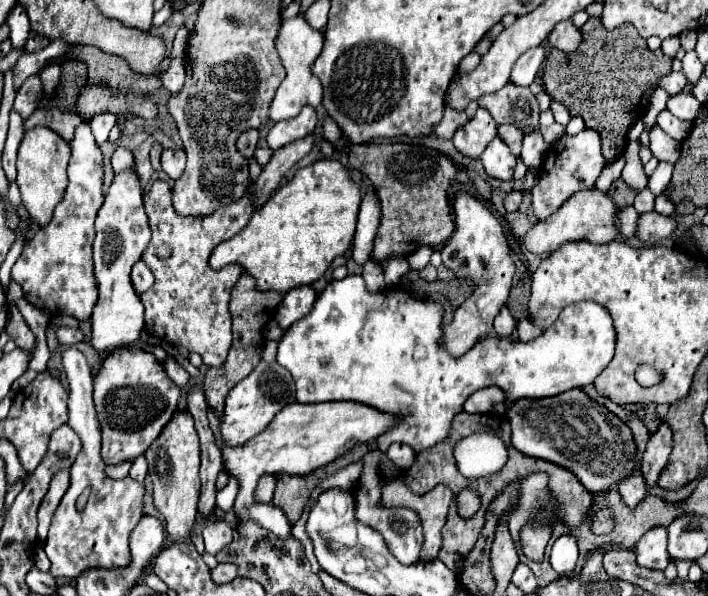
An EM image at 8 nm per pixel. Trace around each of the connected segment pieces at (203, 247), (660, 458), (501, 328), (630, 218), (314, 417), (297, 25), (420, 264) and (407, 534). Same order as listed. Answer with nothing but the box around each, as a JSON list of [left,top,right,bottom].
[[140,180,256,368],[640,420,672,486],[494,306,516,338],[618,206,638,238],[224,402,400,538],[270,16,324,122],[408,246,432,272],[352,448,422,564]]

